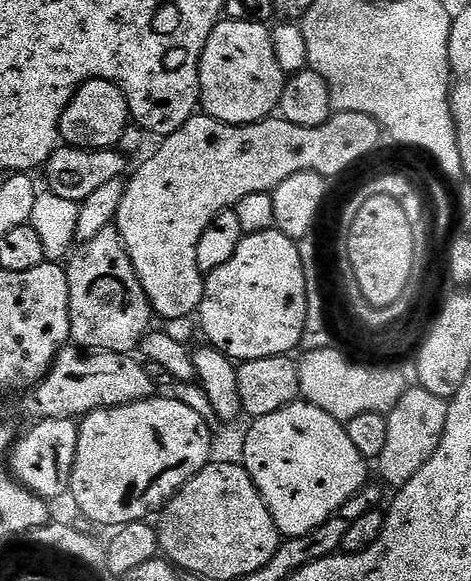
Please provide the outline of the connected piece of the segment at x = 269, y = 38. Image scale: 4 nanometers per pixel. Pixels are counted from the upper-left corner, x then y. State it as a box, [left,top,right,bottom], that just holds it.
[197,18,287,127]

